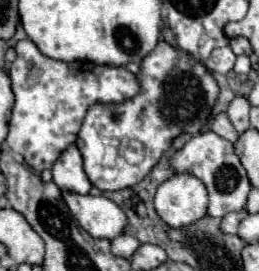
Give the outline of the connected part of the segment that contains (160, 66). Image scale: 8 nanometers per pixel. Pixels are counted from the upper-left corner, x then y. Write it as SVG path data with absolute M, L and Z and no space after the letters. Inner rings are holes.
M163 38L159 40L157 48L141 60L137 80L139 92L133 98L121 104L91 104L83 120L83 126L77 134L75 144L83 156L85 172L91 184L99 190L123 190L139 184L169 150L171 142L179 134L199 134L203 130L219 98L219 84L205 66L205 62L193 58L189 52L173 48ZM109 140L117 140L121 144L129 140L141 142L145 150L143 160L139 164L131 164L127 158L117 154L113 166L105 166L103 152Z

